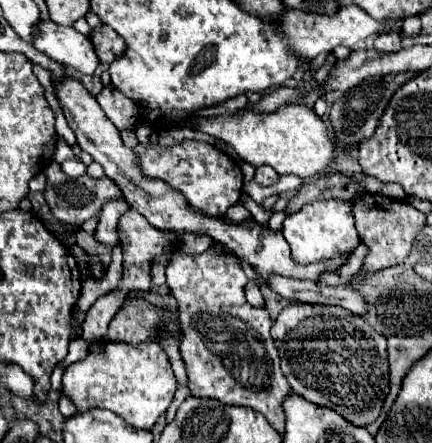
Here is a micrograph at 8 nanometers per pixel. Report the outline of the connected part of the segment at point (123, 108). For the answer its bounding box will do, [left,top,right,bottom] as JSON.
[98,86,140,130]

